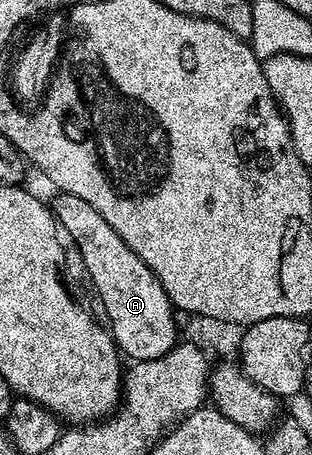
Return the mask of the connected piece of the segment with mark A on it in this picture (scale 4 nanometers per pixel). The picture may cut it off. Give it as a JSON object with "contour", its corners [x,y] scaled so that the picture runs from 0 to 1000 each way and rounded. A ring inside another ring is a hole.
{"contour":[[[183,422],[173,433],[163,440],[170,470],[215,519],[221,508],[224,523],[247,534],[260,580],[337,675],[333,701],[378,767],[426,796],[522,787],[522,778],[574,752],[574,738],[571,697],[510,611],[497,611],[471,576],[458,576],[458,567],[446,567],[446,558],[433,558],[433,549],[420,549],[420,541],[407,541],[407,532],[394,532],[356,497],[343,497],[340,484],[298,459],[292,444],[266,444],[266,435],[240,435],[240,426],[212,422]]]}

